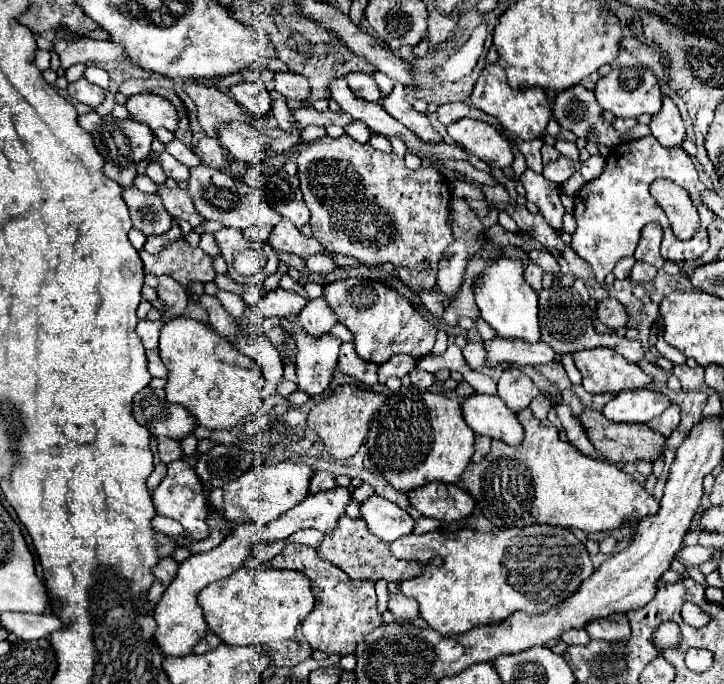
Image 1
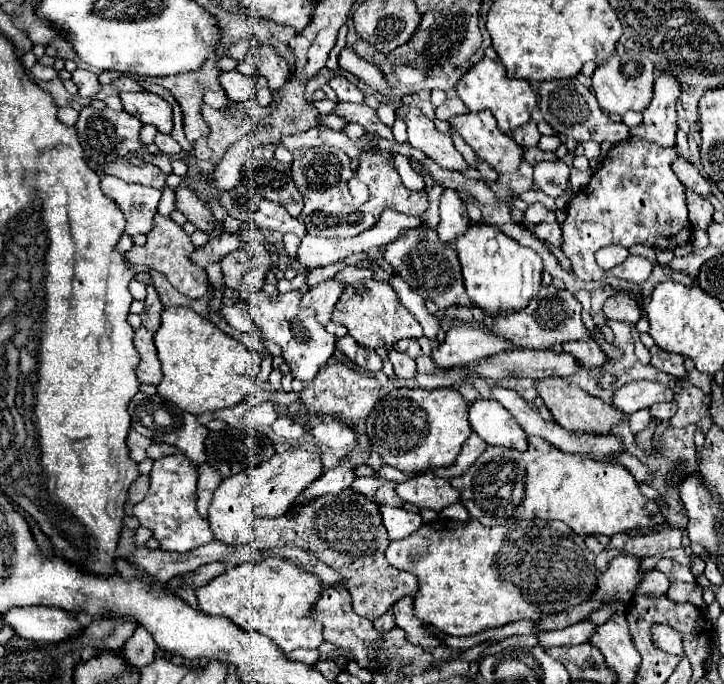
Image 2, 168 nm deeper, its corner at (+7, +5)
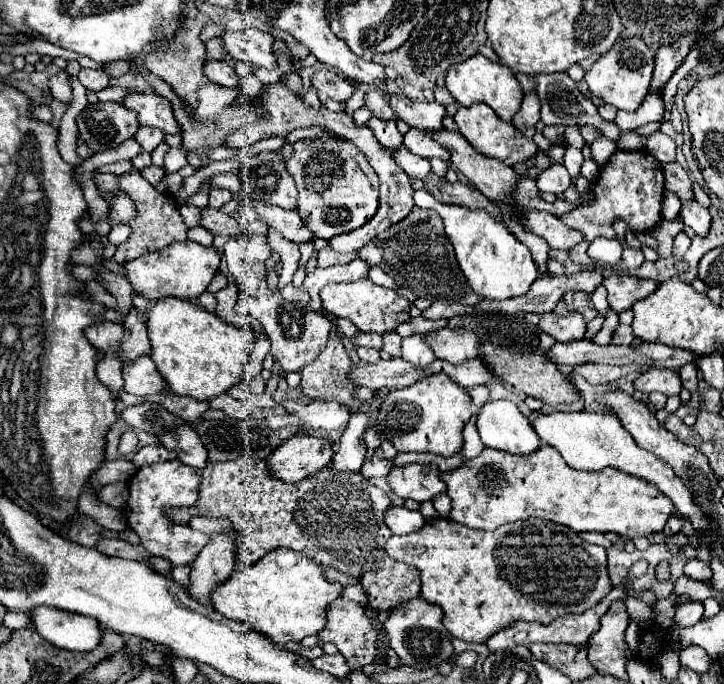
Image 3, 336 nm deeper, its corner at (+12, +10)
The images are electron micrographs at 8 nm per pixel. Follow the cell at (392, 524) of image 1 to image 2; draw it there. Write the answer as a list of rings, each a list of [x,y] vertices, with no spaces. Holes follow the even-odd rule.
[[[385,504],[381,506],[381,516],[383,516],[383,524],[389,530],[389,538],[391,540],[401,540],[401,538],[411,536],[423,524],[421,514],[407,512],[405,508],[385,506]]]

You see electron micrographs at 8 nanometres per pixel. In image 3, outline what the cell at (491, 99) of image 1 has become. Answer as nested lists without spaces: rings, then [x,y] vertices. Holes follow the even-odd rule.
[[[476,53],[474,57],[470,57],[470,59],[458,63],[456,67],[452,67],[446,75],[446,89],[464,107],[470,107],[472,103],[490,105],[494,109],[494,113],[506,123],[514,117],[514,113],[520,109],[522,99],[524,99],[522,87],[520,87],[518,79],[514,77],[514,73],[506,65],[486,59],[482,53]]]

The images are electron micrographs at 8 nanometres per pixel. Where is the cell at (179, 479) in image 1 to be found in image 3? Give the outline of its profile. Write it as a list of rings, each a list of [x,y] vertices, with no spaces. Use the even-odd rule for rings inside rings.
[[[178,459],[146,465],[138,469],[138,473],[130,481],[130,499],[126,505],[128,525],[140,535],[142,545],[146,547],[148,553],[168,559],[172,567],[192,563],[200,553],[200,549],[208,543],[208,535],[190,529],[190,525],[186,523],[174,523],[166,513],[166,509],[170,507],[194,505],[198,497],[198,485],[200,485],[200,473],[180,463]]]

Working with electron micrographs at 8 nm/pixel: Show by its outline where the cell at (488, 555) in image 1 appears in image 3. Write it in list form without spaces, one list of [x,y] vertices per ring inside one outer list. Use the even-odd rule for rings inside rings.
[[[436,517],[426,521],[416,533],[402,537],[392,535],[384,549],[390,559],[402,561],[420,571],[422,599],[442,607],[442,623],[454,637],[474,643],[486,643],[490,635],[512,623],[512,619],[538,621],[546,625],[562,615],[584,613],[612,591],[606,569],[606,549],[586,543],[566,525],[544,519],[526,519],[500,525],[494,531],[478,531],[444,517]]]

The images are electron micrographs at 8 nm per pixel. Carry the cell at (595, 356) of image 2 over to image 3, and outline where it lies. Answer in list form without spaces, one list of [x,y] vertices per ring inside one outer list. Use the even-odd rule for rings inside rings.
[[[574,311],[568,317],[558,317],[554,313],[544,313],[540,321],[540,329],[550,333],[560,343],[572,343],[584,339],[586,333],[586,321],[584,317]]]

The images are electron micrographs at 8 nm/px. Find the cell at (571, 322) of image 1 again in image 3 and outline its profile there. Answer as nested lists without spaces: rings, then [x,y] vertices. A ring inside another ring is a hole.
[[[444,327],[426,337],[438,359],[446,359],[450,363],[462,363],[464,359],[472,359],[480,355],[482,341],[480,335],[472,329]]]

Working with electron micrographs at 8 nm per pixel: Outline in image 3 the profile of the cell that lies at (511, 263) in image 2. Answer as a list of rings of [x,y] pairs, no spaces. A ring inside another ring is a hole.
[[[416,189],[412,197],[418,207],[430,207],[442,217],[444,231],[456,251],[458,265],[476,295],[488,299],[510,299],[524,295],[536,281],[538,267],[528,247],[520,243],[504,223],[490,217],[490,213],[484,213],[484,209],[470,211],[458,205],[440,203],[438,199],[432,199],[432,195],[426,193],[424,189]]]

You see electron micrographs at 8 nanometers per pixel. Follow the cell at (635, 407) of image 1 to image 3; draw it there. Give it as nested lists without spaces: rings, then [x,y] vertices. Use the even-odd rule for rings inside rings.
[[[650,369],[646,373],[642,373],[636,381],[634,381],[634,389],[642,391],[642,393],[664,393],[664,395],[678,395],[682,389],[680,377],[676,371],[670,369]]]

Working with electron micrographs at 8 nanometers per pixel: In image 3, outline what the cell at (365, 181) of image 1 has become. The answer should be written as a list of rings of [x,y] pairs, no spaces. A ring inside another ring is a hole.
[[[334,135],[316,137],[316,139],[300,139],[294,143],[294,153],[286,161],[286,171],[294,177],[298,187],[298,213],[304,221],[304,225],[322,239],[350,233],[364,225],[378,209],[378,177],[376,171],[370,167],[364,153],[356,149],[354,143],[346,139],[338,139]]]

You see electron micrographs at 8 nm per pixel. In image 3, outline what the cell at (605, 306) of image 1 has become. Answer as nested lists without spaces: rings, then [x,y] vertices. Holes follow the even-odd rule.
[[[610,275],[602,283],[608,291],[608,303],[610,309],[616,313],[622,313],[626,309],[632,309],[632,305],[650,293],[656,291],[658,283],[650,279],[638,279],[632,275]]]

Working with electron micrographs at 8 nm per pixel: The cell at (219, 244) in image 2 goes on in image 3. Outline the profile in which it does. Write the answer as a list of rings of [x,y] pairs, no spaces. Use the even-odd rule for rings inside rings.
[[[184,241],[184,243],[172,243],[162,251],[148,253],[126,263],[126,277],[130,279],[132,289],[142,293],[150,301],[168,295],[192,299],[206,291],[218,267],[220,267],[220,255],[214,247],[204,247],[194,241]]]

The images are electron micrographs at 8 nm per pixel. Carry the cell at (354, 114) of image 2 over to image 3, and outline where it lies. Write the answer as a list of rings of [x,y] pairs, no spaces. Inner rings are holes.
[[[378,91],[366,93],[364,107],[366,107],[368,111],[372,111],[374,117],[378,117],[378,119],[394,119],[392,109],[388,109],[388,103],[384,101],[384,97],[382,97]]]

